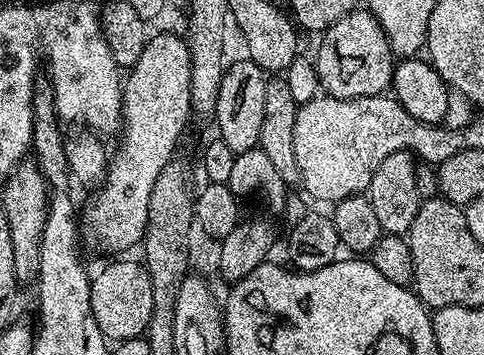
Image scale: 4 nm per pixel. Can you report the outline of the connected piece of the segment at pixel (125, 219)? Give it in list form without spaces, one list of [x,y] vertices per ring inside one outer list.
[[[157,35],[146,38],[145,48],[143,53],[139,53],[139,61],[135,66],[128,68],[127,74],[123,79],[123,90],[121,92],[121,121],[122,128],[119,132],[121,144],[117,147],[117,156],[113,155],[108,160],[108,171],[106,173],[105,181],[102,186],[99,186],[92,192],[93,200],[89,203],[89,208],[86,209],[85,215],[83,211],[83,227],[89,230],[89,235],[93,238],[93,243],[97,247],[102,247],[105,251],[117,251],[113,253],[125,253],[128,247],[133,247],[142,242],[145,238],[145,226],[147,225],[147,209],[151,205],[151,189],[155,189],[155,181],[159,181],[159,173],[172,161],[175,157],[173,151],[177,147],[177,142],[181,139],[181,134],[185,131],[185,126],[191,120],[191,53],[189,52],[189,44],[184,38],[181,39],[177,35]]]

